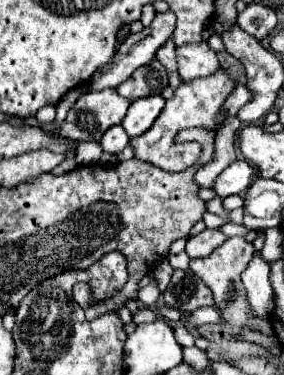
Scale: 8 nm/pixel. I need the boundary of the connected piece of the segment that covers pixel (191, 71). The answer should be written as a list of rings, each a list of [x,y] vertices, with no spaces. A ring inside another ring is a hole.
[[[203,41],[197,45],[177,47],[177,61],[179,61],[179,75],[185,83],[213,75],[221,69],[221,63],[215,51]]]

